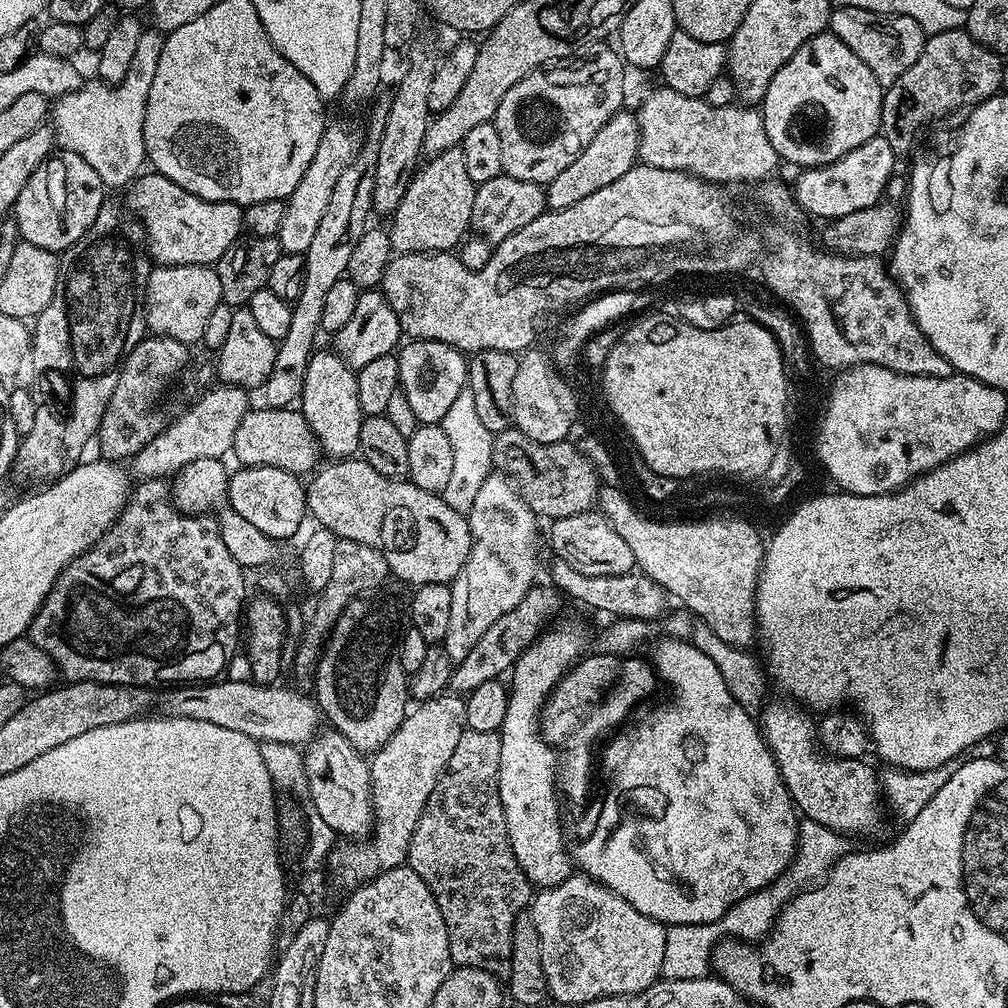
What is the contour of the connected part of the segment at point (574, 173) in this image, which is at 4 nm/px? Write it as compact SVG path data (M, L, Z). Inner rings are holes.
M627 110L616 112L610 121L598 130L598 134L591 139L590 145L586 146L582 154L545 187L547 207L551 211L566 209L587 195L594 194L595 190L608 186L633 167L639 155L639 146L640 131L635 115Z

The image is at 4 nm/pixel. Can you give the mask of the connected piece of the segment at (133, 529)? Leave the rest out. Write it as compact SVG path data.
M167 479L140 480L131 489L128 503L115 524L109 528L94 547L88 548L81 556L76 556L62 570L62 574L54 582L50 594L42 602L38 614L32 619L30 639L37 644L56 664L56 671L65 681L75 682L89 680L99 684L142 684L156 686L159 680L176 680L172 682L212 682L221 675L220 672L228 664L232 651L236 648L236 639L242 636L242 613L246 608L244 596L245 569L234 562L230 550L226 550L226 542L222 542L220 522L215 515L188 516L172 505L172 494Z

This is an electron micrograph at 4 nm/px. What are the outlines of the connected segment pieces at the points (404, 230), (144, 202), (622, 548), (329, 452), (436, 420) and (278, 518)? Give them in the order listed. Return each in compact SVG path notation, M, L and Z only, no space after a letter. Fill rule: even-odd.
M460 148L425 159L417 167L402 202L390 217L393 249L397 253L452 252L469 235L476 187L470 174L466 174Z
M155 170L145 171L137 176L127 192L126 207L144 227L146 251L157 265L194 266L195 264L207 264L212 266L222 258L222 254L226 254L226 250L230 250L232 244L241 239L244 214L239 204L198 198L194 194L190 194L190 190L182 190L182 186L170 182L170 178L166 178L161 172Z
M589 510L551 521L548 540L552 543L555 559L570 562L574 570L591 576L617 576L636 568L636 559L630 546L614 530L607 516L599 510Z
M313 351L308 359L304 385L298 401L310 430L316 435L317 443L325 457L352 458L360 447L360 431L365 414L358 406L358 382L356 372L336 355L335 351Z
M409 339L407 343L399 349L396 356L400 375L399 387L405 392L406 399L420 424L440 424L446 410L450 410L454 398L458 398L458 394L462 394L467 385L468 361L465 353L437 340Z
M239 467L228 480L228 502L246 522L278 542L292 537L307 517L307 489L295 473L277 467Z

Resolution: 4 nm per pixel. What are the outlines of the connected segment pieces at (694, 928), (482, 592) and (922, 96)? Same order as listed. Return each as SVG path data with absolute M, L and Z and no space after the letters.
M804 818L800 820L800 843L796 857L773 884L742 898L722 918L709 924L670 924L666 927L666 952L662 954L661 977L666 980L685 980L709 975L712 968L712 951L722 940L729 938L745 942L759 942L772 931L780 911L795 896L815 888L828 875L830 869L850 852L849 841L840 833Z
M489 474L486 482L478 489L474 497L474 506L466 513L470 534L472 535L472 549L466 562L458 570L450 585L452 597L450 598L450 630L446 630L446 638L442 642L444 652L449 658L458 662L478 646L478 638L502 618L502 614L510 614L522 598L537 583L536 580L536 523L538 517L530 510L521 498L517 486L504 474Z
M964 28L928 36L918 62L898 82L887 85L880 115L880 132L886 142L890 142L897 154L904 154L912 144L912 135L923 124L940 120L951 112L971 110L997 95L1004 84L1004 64L1000 60L1003 60L1001 53L979 44Z

